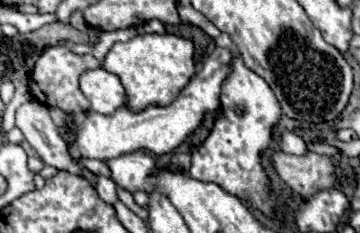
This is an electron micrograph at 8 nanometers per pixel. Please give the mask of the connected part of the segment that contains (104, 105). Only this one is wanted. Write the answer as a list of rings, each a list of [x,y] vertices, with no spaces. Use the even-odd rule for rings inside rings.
[[[88,69],[80,75],[80,89],[90,101],[90,109],[102,115],[110,115],[126,101],[126,91],[120,79],[106,69]]]

